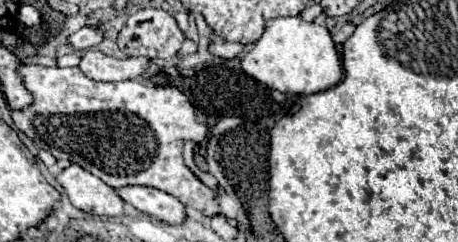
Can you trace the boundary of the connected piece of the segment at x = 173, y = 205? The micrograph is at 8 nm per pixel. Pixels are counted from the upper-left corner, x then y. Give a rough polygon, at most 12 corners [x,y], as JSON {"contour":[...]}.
{"contour":[[122,187],[118,195],[168,225],[186,219],[184,205],[154,187]]}

